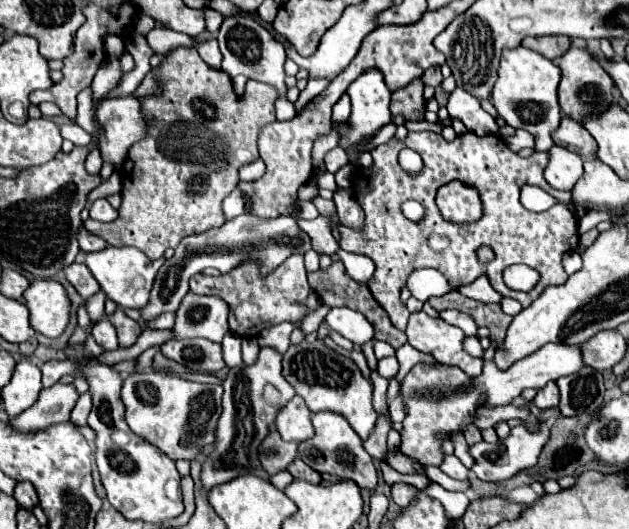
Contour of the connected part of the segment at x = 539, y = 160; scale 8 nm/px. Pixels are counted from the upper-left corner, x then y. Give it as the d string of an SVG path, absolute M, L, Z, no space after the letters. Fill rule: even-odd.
M409 132L405 140L391 138L387 144L377 146L375 150L371 150L371 156L373 168L359 168L353 172L351 178L355 200L365 212L365 224L359 230L337 226L341 234L339 246L345 252L365 254L375 262L375 274L373 278L369 278L367 288L371 290L377 304L389 314L395 328L405 331L407 327L410 312L399 298L399 292L407 284L409 274L417 268L441 270L455 288L471 284L479 276L487 276L491 286L501 296L519 300L523 308L527 308L547 286L567 282L567 274L561 266L561 256L563 252L575 250L579 244L577 218L569 208L565 208L565 204L571 200L571 194L563 190L553 190L543 178L543 170L549 162L549 152L533 152L529 158L521 158L511 152L499 136L479 138L477 134L467 132L457 136L453 142L447 142L441 134L435 132ZM403 148L411 148L423 158L421 172L407 174L399 166L397 156ZM451 180L473 186L479 192L481 202L485 202L485 212L481 220L473 224L453 224L441 216L435 204L435 194L437 188L449 184ZM523 184L537 184L539 188L555 196L559 204L539 214L525 210L519 202L519 190ZM405 200L417 200L419 204L423 204L423 222L409 222L401 214L401 204ZM431 234L447 236L449 246L441 252L431 250L427 244ZM479 246L489 246L495 258L487 264L481 264L477 258ZM515 262L523 262L541 274L541 280L533 290L517 292L505 286L503 270Z

